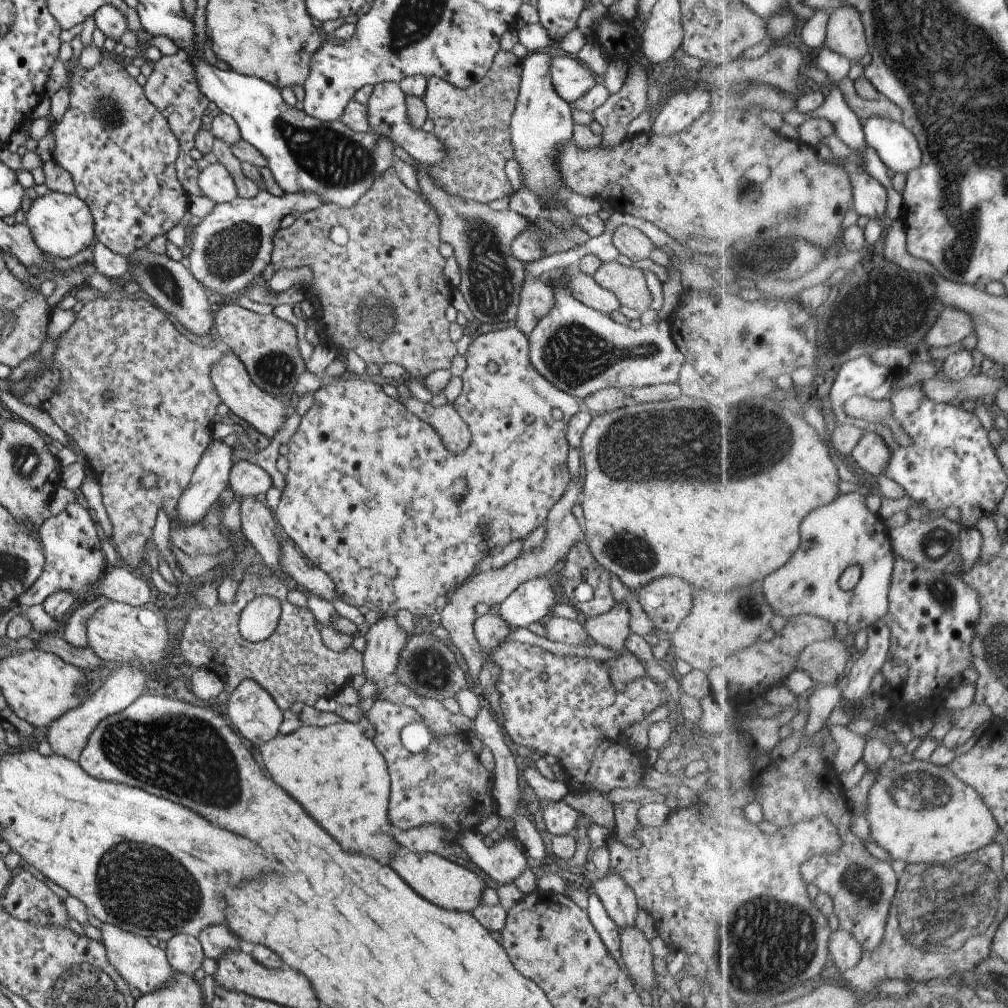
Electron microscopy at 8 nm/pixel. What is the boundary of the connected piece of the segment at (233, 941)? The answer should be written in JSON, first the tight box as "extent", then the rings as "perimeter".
{"extent":[197,926,243,960],"perimeter":[[[211,926],[203,928],[197,936],[199,944],[202,947],[203,956],[219,960],[223,954],[233,952],[243,945],[239,938],[235,938],[231,932],[227,932],[225,926]]]}

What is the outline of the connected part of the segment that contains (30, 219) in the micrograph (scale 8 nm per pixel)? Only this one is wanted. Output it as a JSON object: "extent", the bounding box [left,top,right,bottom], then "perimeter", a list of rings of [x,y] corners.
{"extent":[23,191,95,259],"perimeter":[[[50,191],[39,198],[32,197],[23,223],[39,250],[60,259],[85,250],[95,239],[91,212],[75,195]]]}

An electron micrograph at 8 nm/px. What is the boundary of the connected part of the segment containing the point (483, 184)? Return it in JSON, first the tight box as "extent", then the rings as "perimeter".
{"extent":[422,50,521,203],"perimeter":[[[497,50],[493,62],[483,78],[467,88],[455,88],[439,77],[426,79],[425,92],[422,96],[426,108],[426,118],[433,122],[432,133],[445,148],[445,156],[437,166],[428,166],[427,174],[431,180],[443,188],[451,196],[459,196],[461,200],[487,203],[499,200],[511,192],[511,186],[505,177],[505,162],[513,158],[510,142],[510,118],[518,95],[521,78],[521,60],[511,52]]]}

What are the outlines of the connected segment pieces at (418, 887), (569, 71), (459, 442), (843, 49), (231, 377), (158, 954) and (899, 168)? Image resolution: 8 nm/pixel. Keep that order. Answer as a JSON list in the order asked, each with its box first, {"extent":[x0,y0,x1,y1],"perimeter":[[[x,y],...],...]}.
[{"extent":[388,852,485,913],"perimeter":[[[396,852],[395,858],[391,858],[388,865],[421,898],[427,898],[429,902],[435,902],[445,910],[470,913],[481,905],[481,895],[485,889],[482,879],[467,868],[435,853]]]},{"extent":[549,54,595,103],"perimeter":[[[553,54],[549,72],[553,90],[568,103],[577,102],[595,84],[593,74],[572,55]]]},{"extent":[396,395,471,454],"perimeter":[[[413,395],[396,397],[411,414],[414,414],[435,430],[445,450],[451,454],[461,454],[471,442],[470,431],[463,419],[451,405],[433,408],[429,403],[420,402]]]},{"extent":[826,6,869,64],"perimeter":[[[839,6],[830,14],[827,28],[826,46],[833,52],[848,58],[852,64],[862,62],[869,57],[869,43],[861,20],[861,14],[851,6]]]},{"extent":[209,351,285,439],"perimeter":[[[230,351],[223,353],[223,356],[209,366],[209,378],[211,384],[218,393],[219,398],[228,410],[235,416],[245,420],[249,426],[255,428],[257,432],[272,439],[285,421],[285,398],[278,398],[259,390],[241,364],[241,361]]]},{"extent":[99,922,173,994],"perimeter":[[[101,922],[99,932],[99,942],[104,946],[107,960],[130,988],[137,988],[140,994],[147,994],[171,982],[173,969],[167,962],[164,950],[151,946],[146,938],[119,930],[107,922]]]},{"extent":[864,116,921,175],"perimeter":[[[873,116],[864,123],[864,133],[890,174],[908,175],[921,166],[920,142],[905,123]]]}]

